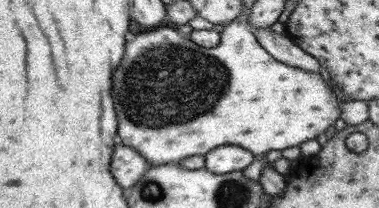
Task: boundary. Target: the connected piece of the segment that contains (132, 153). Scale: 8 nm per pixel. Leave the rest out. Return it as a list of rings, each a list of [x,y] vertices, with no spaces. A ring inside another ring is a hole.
[[[124,145],[113,146],[109,171],[120,188],[130,188],[150,167],[150,163],[136,150]]]

